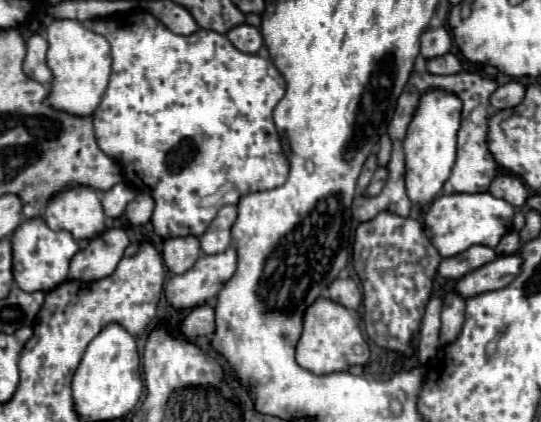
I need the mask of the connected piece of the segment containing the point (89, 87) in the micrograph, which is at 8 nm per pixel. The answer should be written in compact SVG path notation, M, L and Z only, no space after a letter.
M54 20L46 28L46 40L48 40L46 62L48 68L52 70L50 96L46 98L46 104L62 112L70 112L72 116L92 116L108 88L112 64L108 40L84 28L76 20Z

